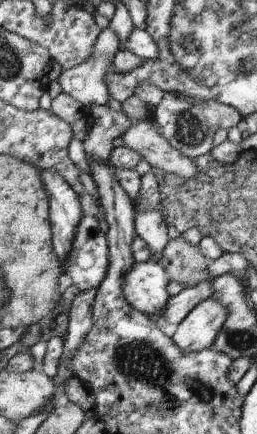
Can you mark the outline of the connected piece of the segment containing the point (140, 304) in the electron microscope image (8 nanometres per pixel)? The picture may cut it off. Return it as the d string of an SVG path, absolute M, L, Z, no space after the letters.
M151 259L146 262L135 262L126 273L123 295L131 307L147 315L158 314L169 302L167 286L171 279L164 265Z

